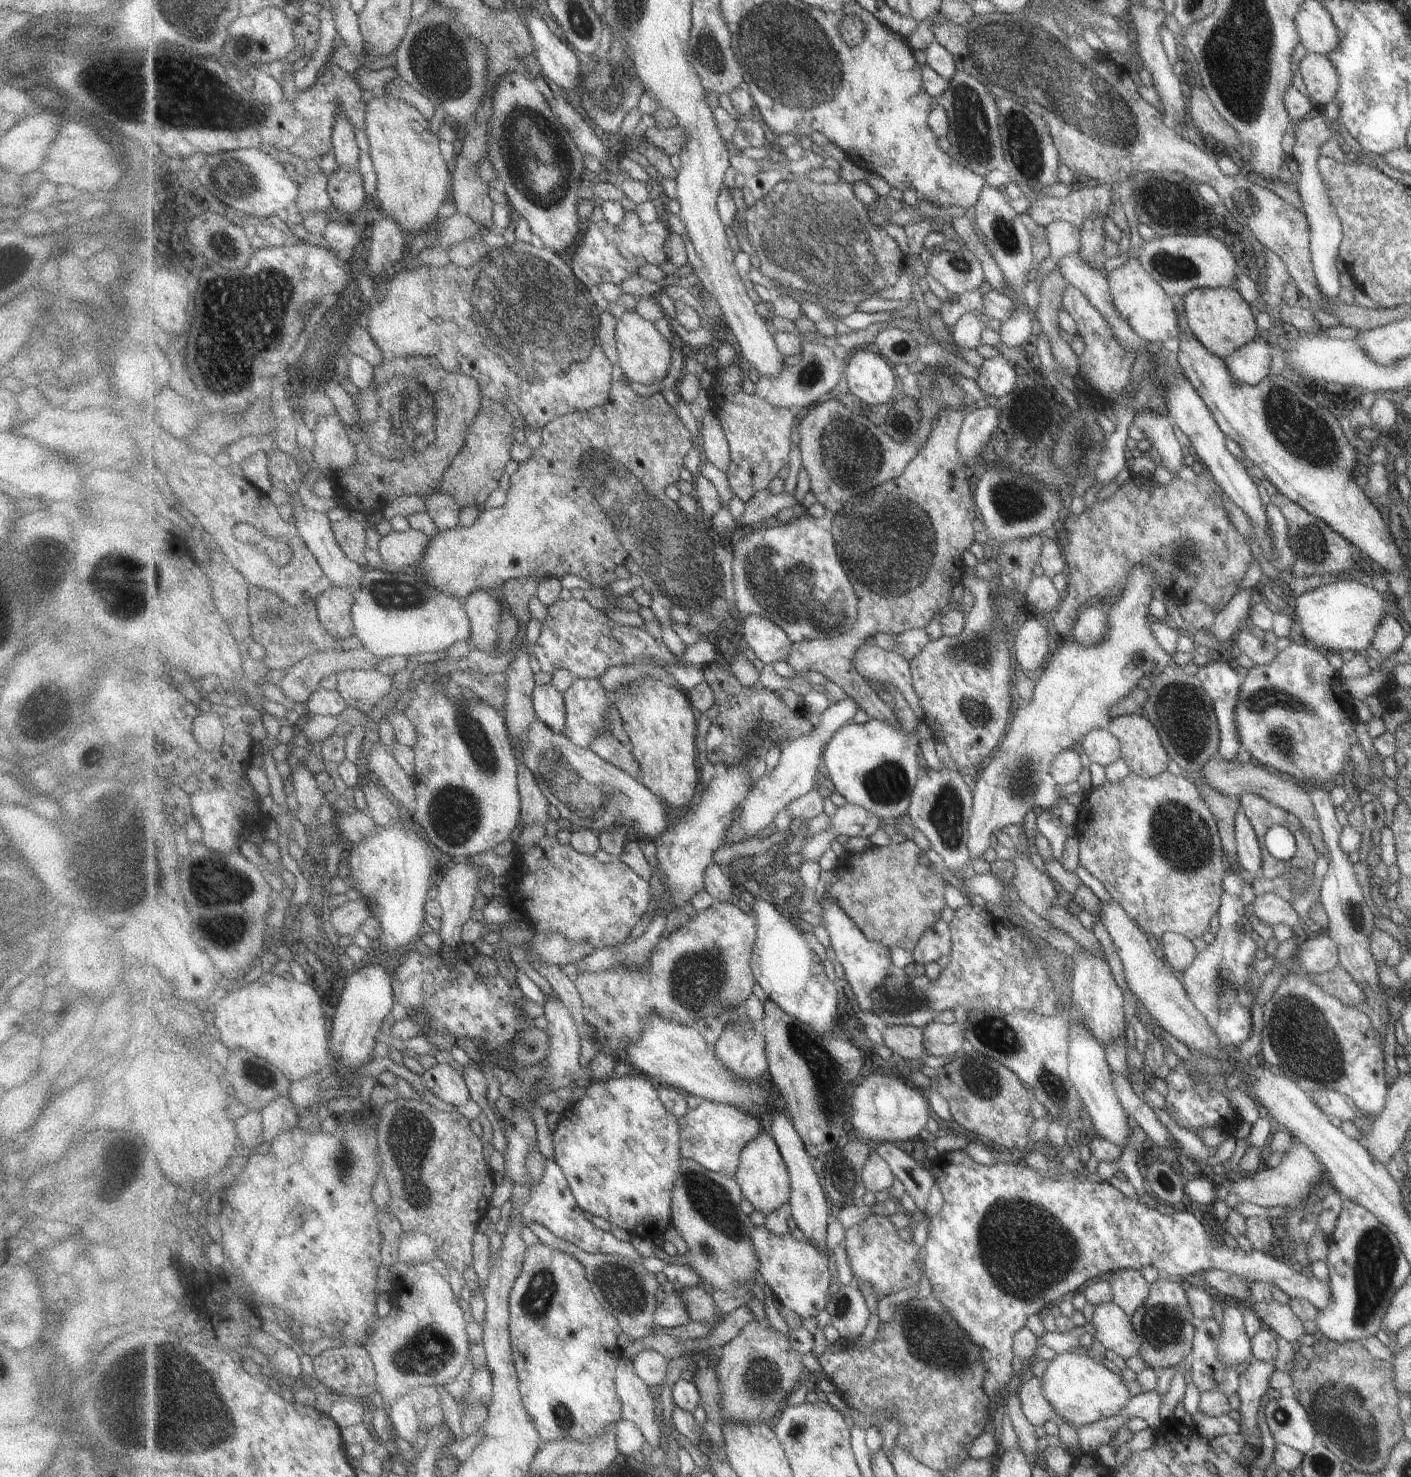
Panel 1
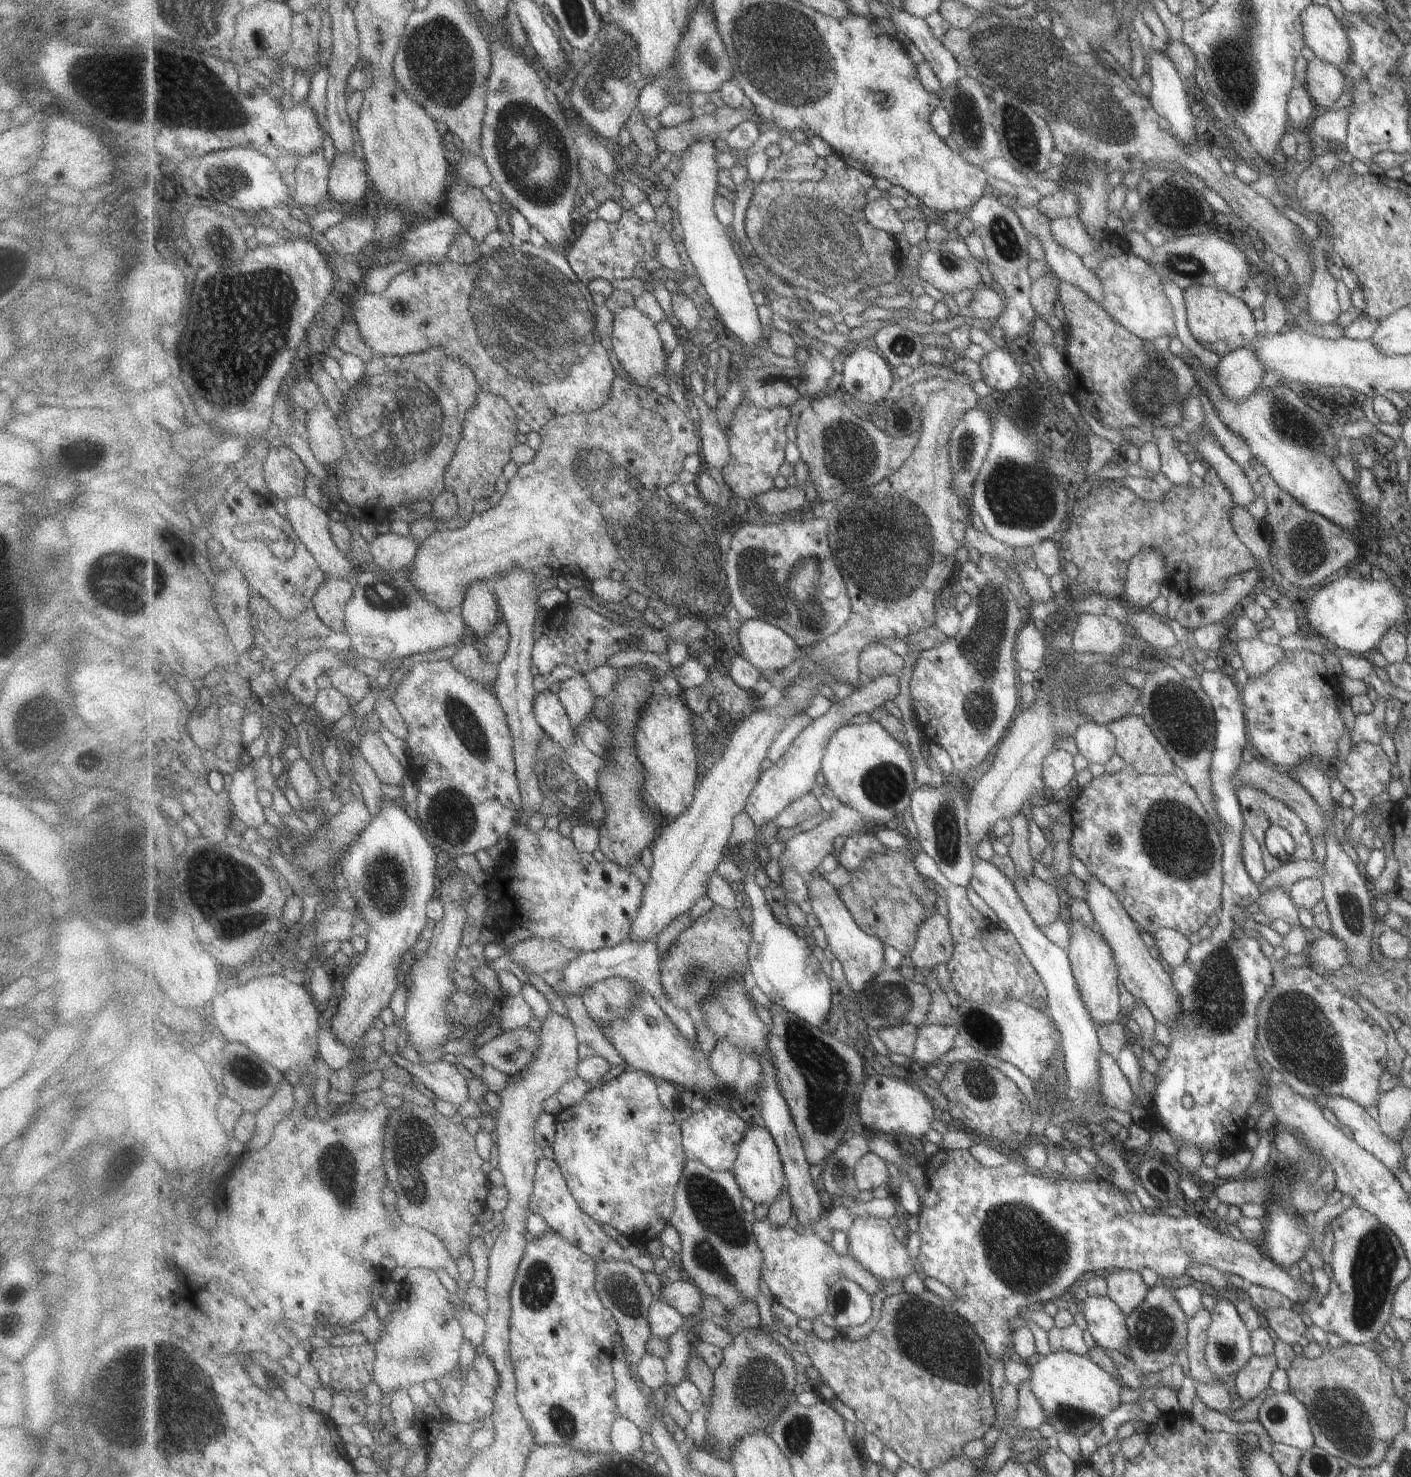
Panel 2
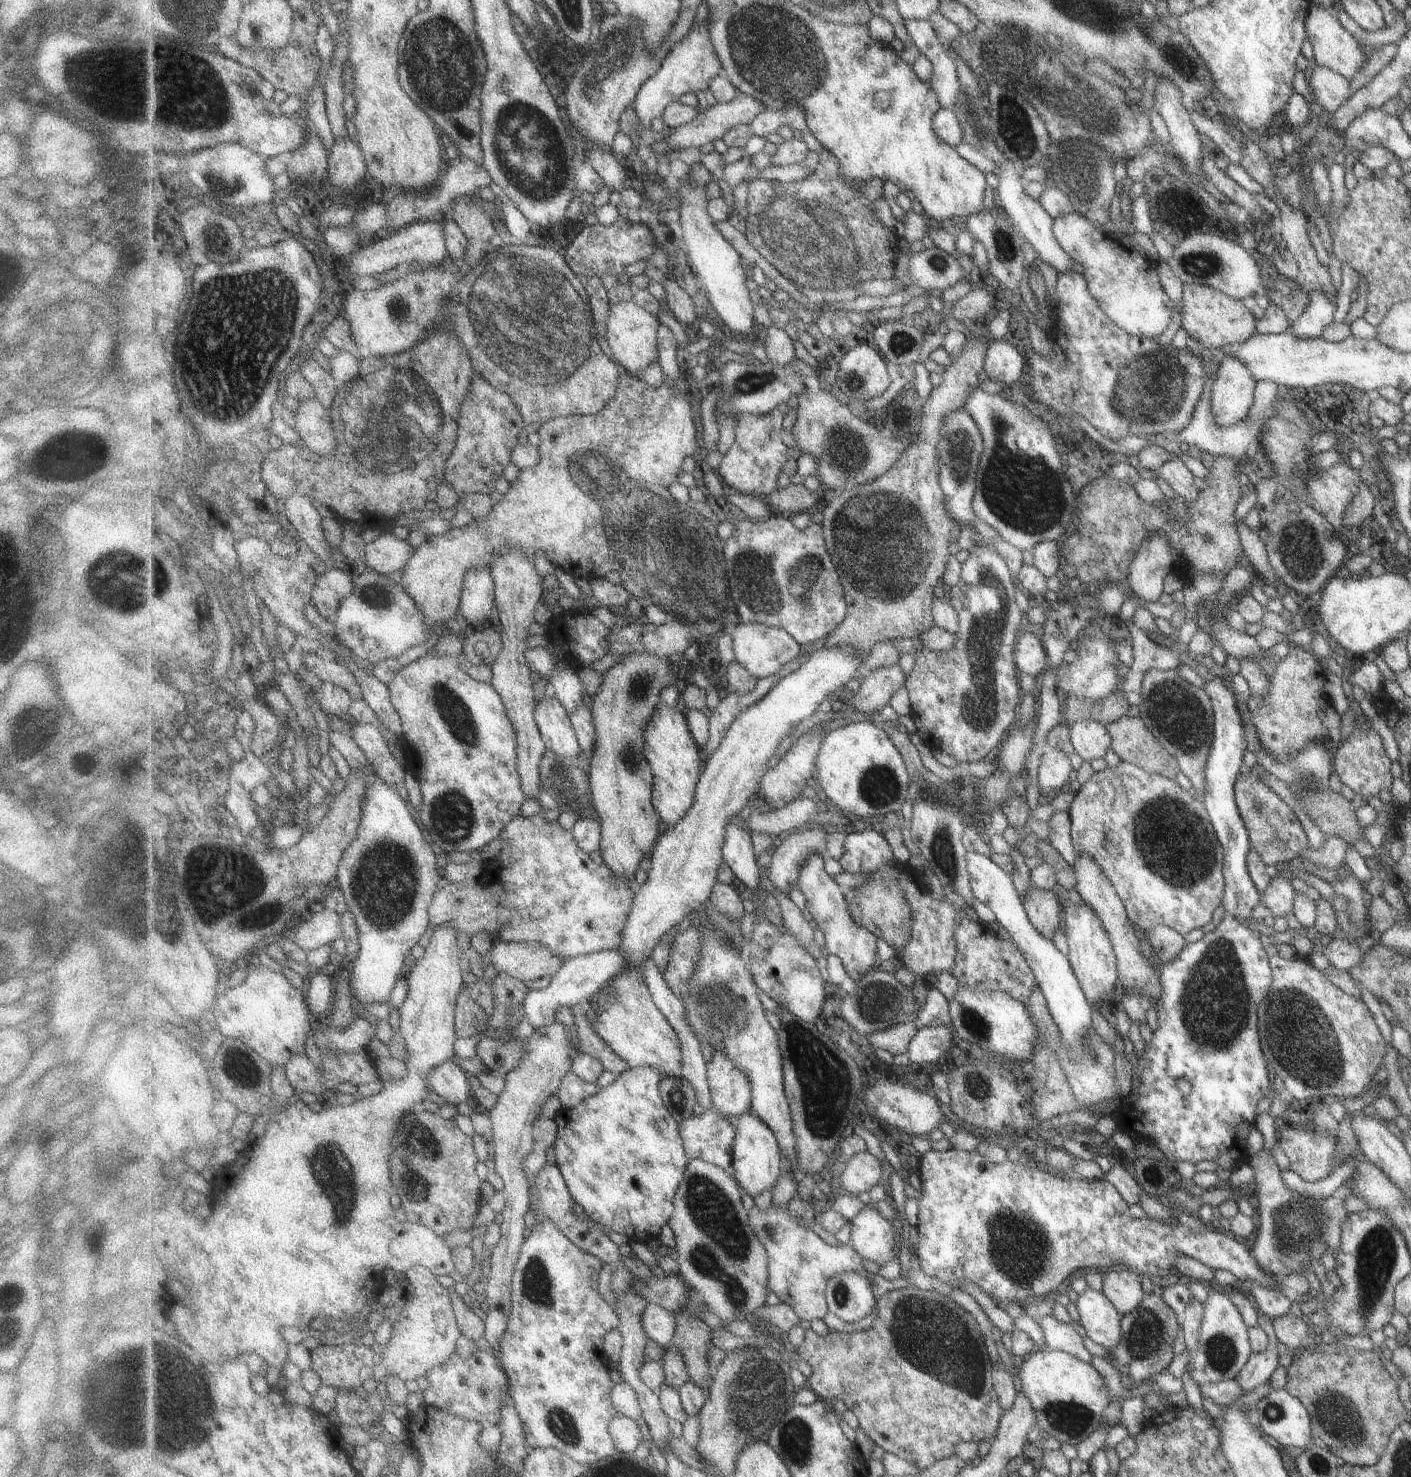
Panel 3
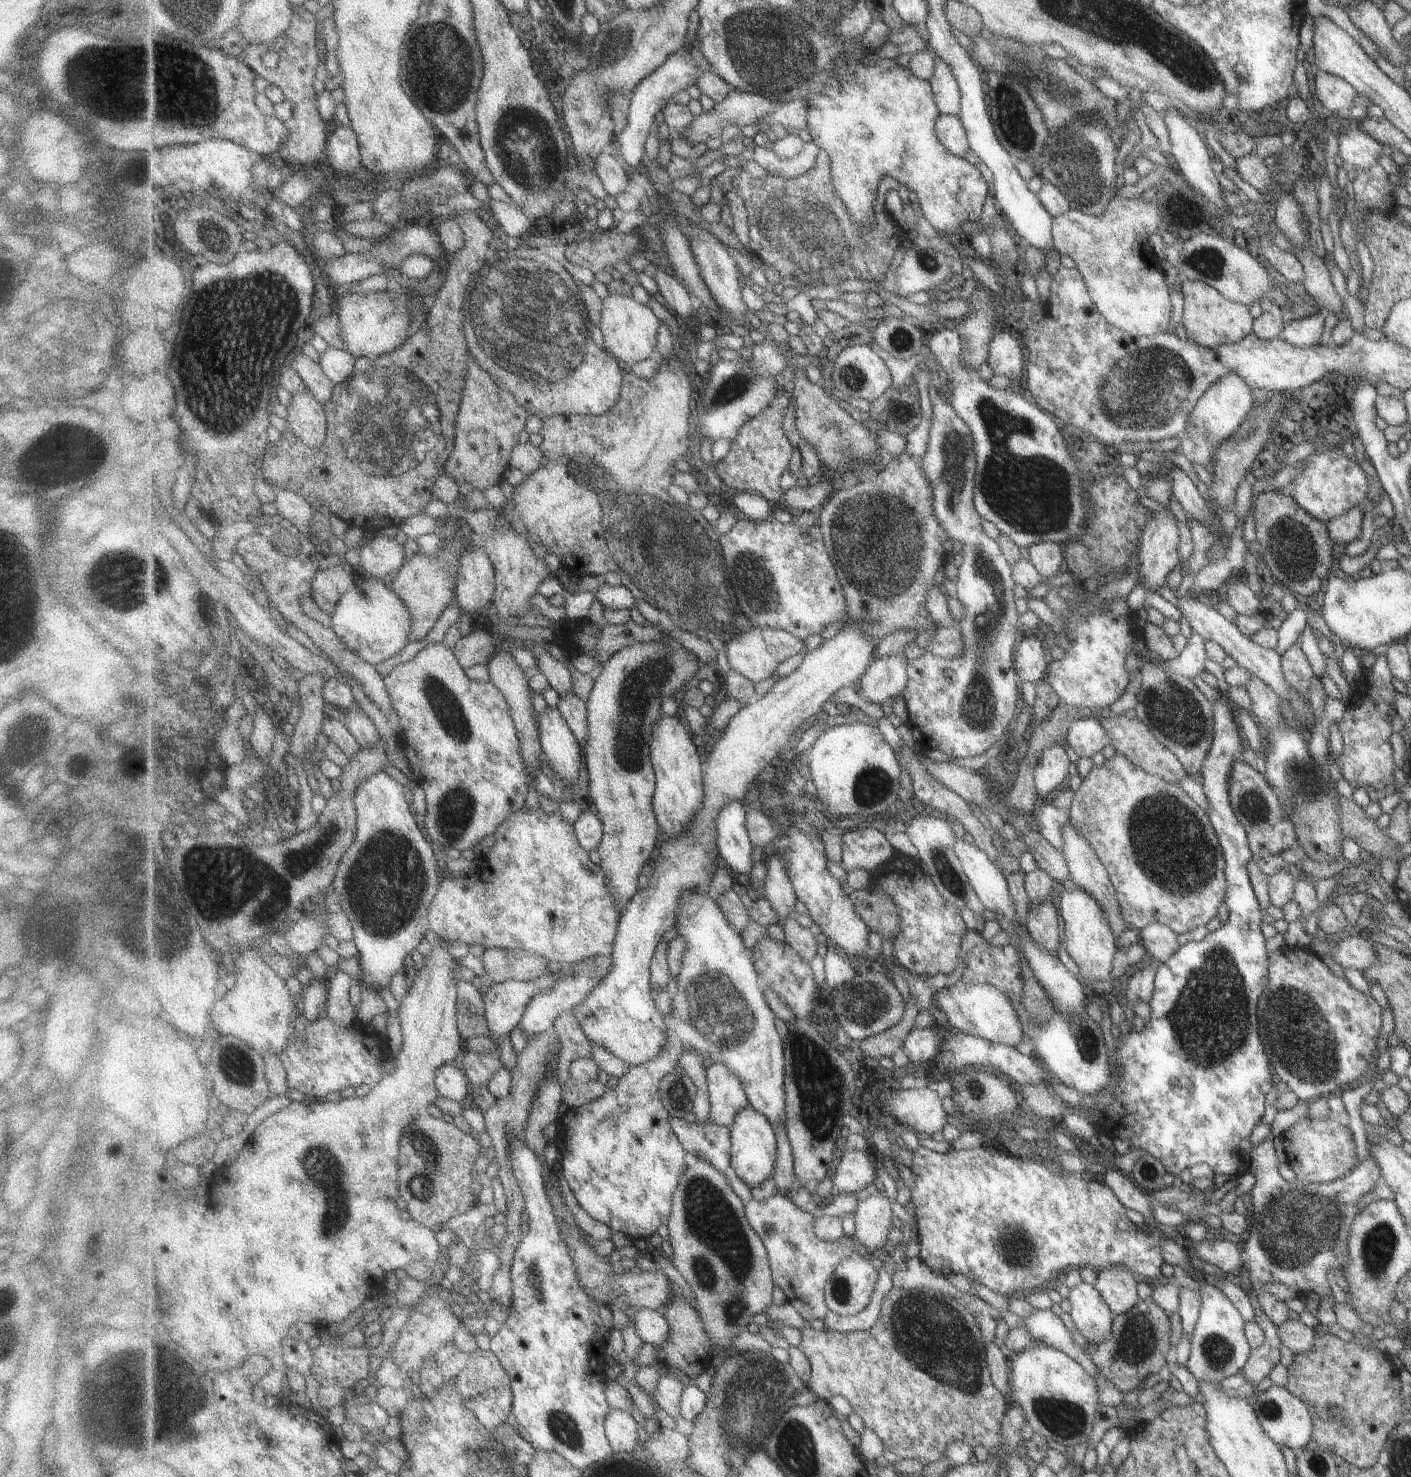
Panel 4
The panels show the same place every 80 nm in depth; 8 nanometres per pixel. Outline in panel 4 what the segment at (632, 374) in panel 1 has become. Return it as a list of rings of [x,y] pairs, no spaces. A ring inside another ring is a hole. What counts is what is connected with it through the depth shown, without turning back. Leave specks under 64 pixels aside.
[[[608,294],[603,300],[600,330],[605,340],[605,348],[618,358],[626,369],[654,356],[658,348],[659,318],[648,305],[644,306],[635,298]]]

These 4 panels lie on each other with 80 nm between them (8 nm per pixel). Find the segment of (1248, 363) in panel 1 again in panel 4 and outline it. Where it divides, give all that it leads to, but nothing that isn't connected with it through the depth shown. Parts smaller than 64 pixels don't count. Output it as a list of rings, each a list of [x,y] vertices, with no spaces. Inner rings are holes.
[[[1227,373],[1217,379],[1209,388],[1202,392],[1196,400],[1196,405],[1188,414],[1188,421],[1184,430],[1176,435],[1178,438],[1179,454],[1185,456],[1193,465],[1205,465],[1209,458],[1214,456],[1216,448],[1229,437],[1234,430],[1244,421],[1246,414],[1254,405],[1252,390],[1236,376]]]

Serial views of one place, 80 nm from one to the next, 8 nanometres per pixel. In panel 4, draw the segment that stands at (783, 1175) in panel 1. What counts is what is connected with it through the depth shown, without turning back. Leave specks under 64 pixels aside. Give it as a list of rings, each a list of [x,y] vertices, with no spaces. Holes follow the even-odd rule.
[[[749,1106],[735,1117],[734,1124],[729,1128],[732,1130],[732,1168],[736,1176],[752,1189],[763,1185],[774,1176],[778,1162],[778,1136],[775,1127],[764,1114]]]

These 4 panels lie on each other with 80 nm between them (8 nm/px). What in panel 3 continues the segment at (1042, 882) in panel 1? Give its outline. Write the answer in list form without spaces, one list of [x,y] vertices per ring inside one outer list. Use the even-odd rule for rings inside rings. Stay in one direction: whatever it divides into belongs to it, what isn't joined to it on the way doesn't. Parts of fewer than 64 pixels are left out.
[[[1030,885],[1024,896],[1024,905],[1032,923],[1049,940],[1058,928],[1061,906],[1051,889],[1040,889]]]

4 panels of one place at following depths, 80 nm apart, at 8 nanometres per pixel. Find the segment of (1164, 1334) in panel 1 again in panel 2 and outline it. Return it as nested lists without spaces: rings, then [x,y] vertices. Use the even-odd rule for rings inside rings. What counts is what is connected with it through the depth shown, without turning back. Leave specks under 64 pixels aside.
[[[1161,1282],[1148,1288],[1141,1304],[1126,1316],[1125,1324],[1130,1341],[1122,1353],[1129,1357],[1139,1375],[1156,1375],[1162,1368],[1171,1366],[1177,1362],[1177,1351],[1186,1345],[1186,1316],[1172,1295],[1172,1289]]]

